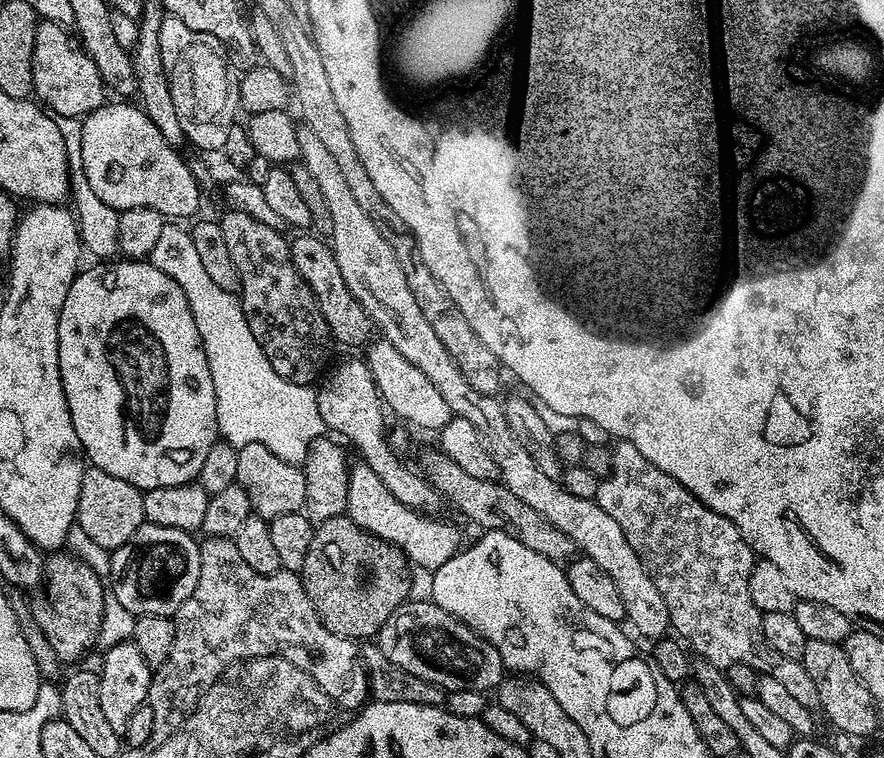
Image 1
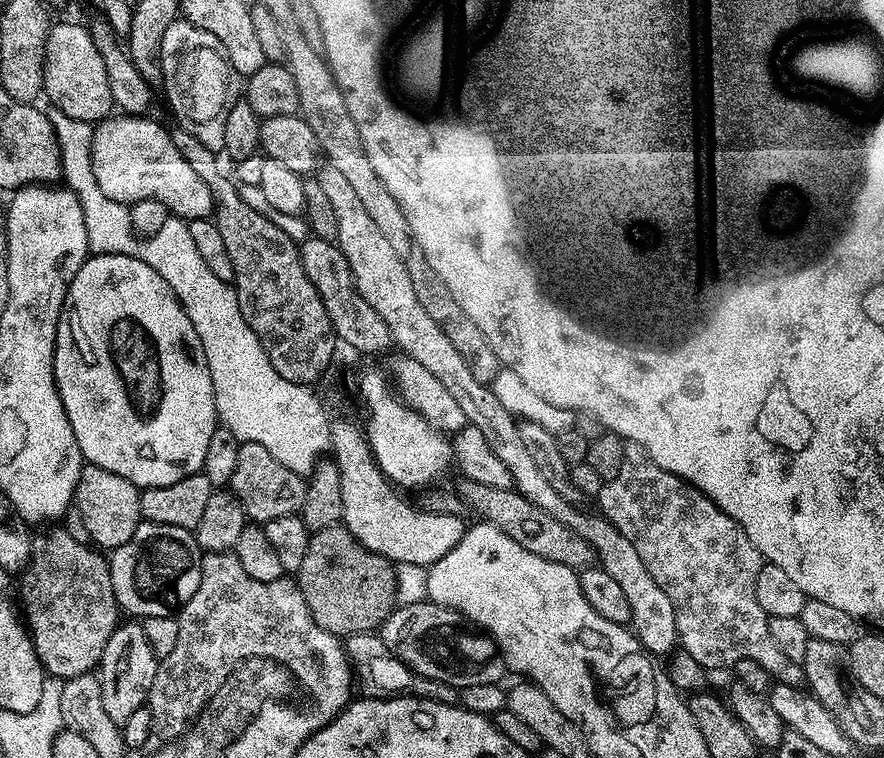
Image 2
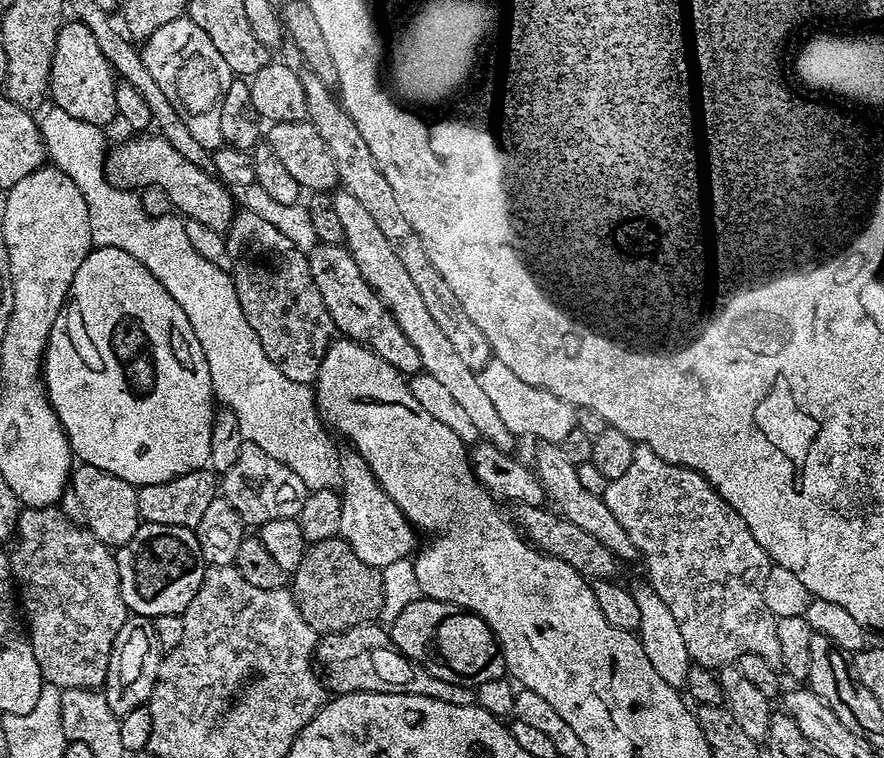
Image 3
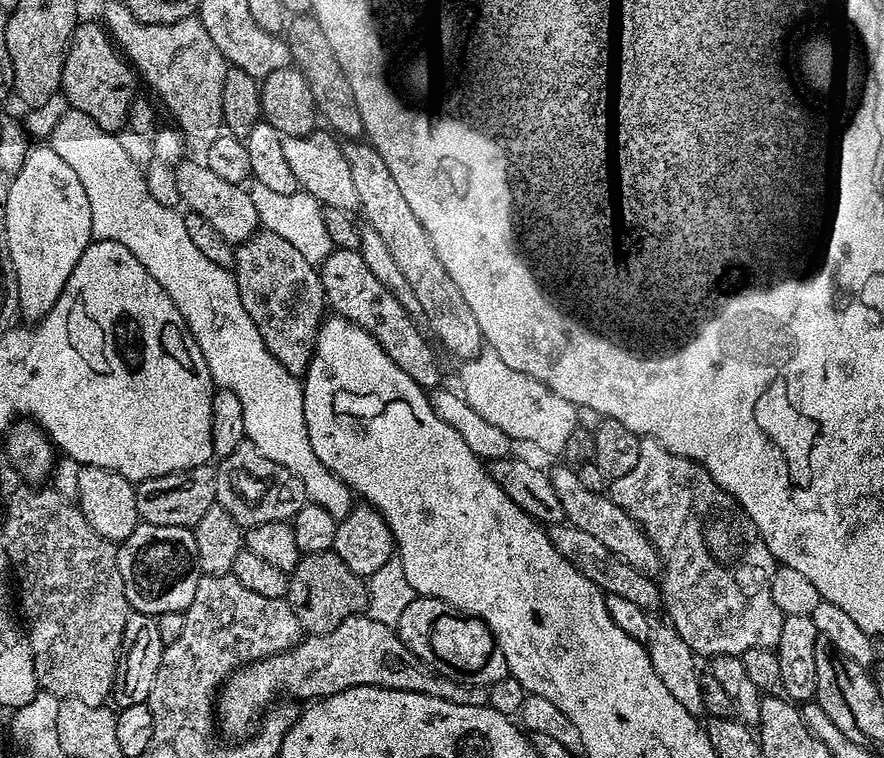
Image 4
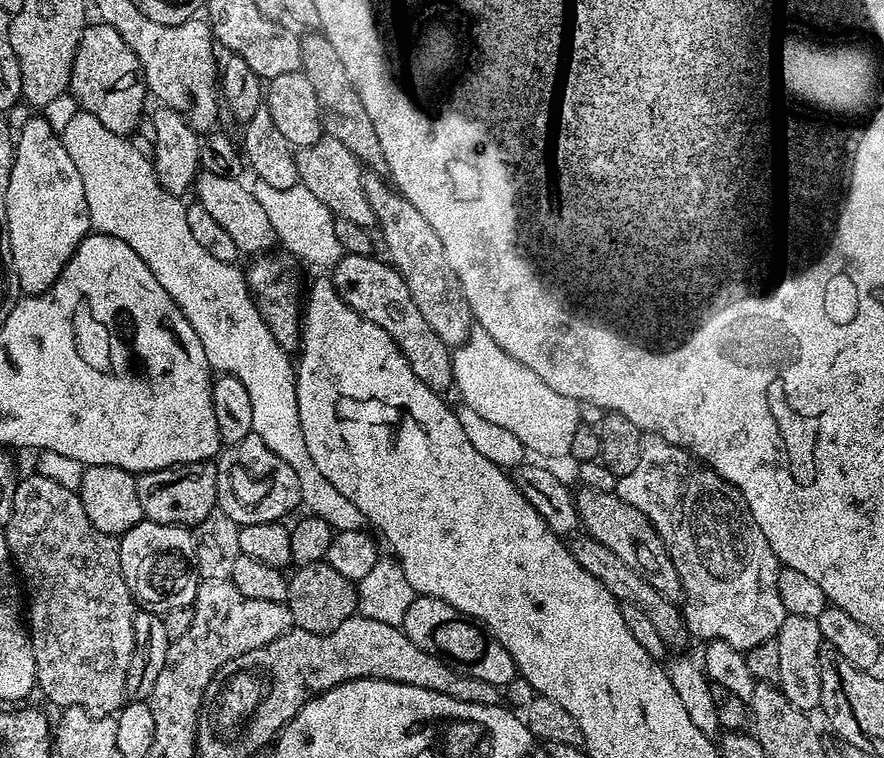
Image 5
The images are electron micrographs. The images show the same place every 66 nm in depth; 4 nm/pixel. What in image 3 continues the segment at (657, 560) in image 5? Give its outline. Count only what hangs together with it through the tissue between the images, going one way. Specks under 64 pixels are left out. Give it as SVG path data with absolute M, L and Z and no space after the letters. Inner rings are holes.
M540 442L535 447L534 471L536 477L542 482L542 490L550 501L551 507L570 522L574 522L574 526L587 530L593 538L598 538L598 542L602 542L602 546L610 549L621 561L632 559L635 561L638 553L634 542L630 542L630 534L626 534L626 530L622 530L618 518L614 518L614 514L610 514L610 506L606 506L603 496L590 494L590 490L584 489L582 482L578 479L576 465L567 460L566 454L562 454L560 445Z

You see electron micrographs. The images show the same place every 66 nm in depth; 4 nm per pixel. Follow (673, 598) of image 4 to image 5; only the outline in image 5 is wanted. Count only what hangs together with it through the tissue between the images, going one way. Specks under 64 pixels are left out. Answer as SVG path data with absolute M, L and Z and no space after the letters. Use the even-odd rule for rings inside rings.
M645 432L642 438L642 455L638 457L638 467L630 470L630 474L617 479L615 494L618 498L622 498L622 502L630 502L630 506L642 510L642 514L646 514L646 518L654 526L654 530L658 530L670 558L674 562L674 570L678 570L680 575L682 611L689 637L696 639L697 636L700 642L709 640L730 642L730 646L734 646L739 652L746 653L754 646L773 639L778 634L782 622L789 616L788 611L782 606L782 598L778 594L778 574L782 565L774 554L774 550L770 550L770 542L766 542L766 534L762 534L762 530L758 530L758 522L754 522L754 514L750 514L748 503L744 501L742 494L733 484L726 482L713 468L708 467L705 461L693 456L686 449L666 442L666 438L662 438L658 434Z

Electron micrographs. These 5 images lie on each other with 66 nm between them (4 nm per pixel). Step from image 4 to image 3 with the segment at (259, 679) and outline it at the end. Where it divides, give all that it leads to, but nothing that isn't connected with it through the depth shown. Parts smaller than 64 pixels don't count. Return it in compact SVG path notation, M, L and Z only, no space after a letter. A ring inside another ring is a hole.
M369 622L350 626L341 632L330 632L319 637L315 659L320 660L323 679L329 693L342 692L405 692L415 696L434 698L438 702L450 702L454 706L476 704L476 693L467 684L442 682L422 665L413 664L392 646L389 633L379 623ZM324 667L324 672L323 668Z

